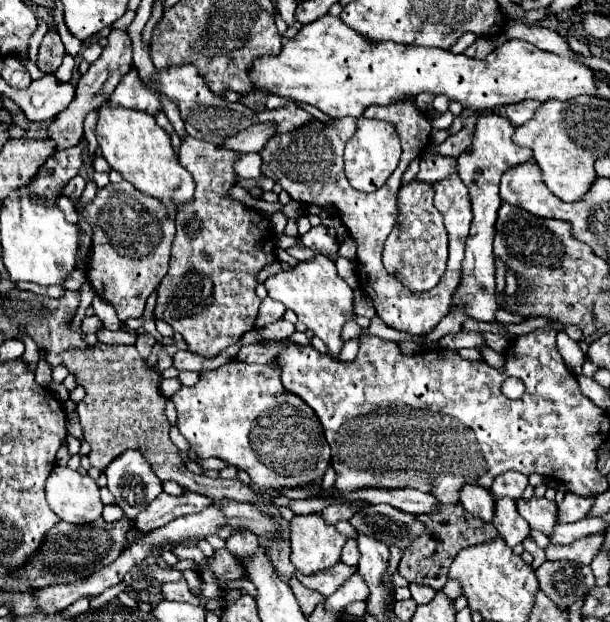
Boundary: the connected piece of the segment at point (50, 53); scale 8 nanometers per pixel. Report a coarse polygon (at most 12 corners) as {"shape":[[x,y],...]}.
{"shape":[[58,28],[48,30],[36,66],[44,74],[60,68],[64,54]]}

